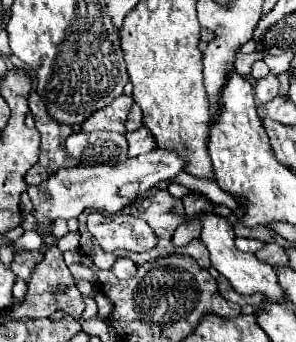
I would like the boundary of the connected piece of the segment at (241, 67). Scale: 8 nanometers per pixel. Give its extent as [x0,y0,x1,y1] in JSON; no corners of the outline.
[235,51,263,77]

